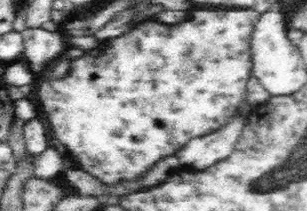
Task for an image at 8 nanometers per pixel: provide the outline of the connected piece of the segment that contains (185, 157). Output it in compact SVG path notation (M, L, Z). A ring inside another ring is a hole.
M236 114L219 131L191 139L181 151L174 153L179 159L181 169L205 171L216 161L222 161L232 152L245 122L245 117Z

